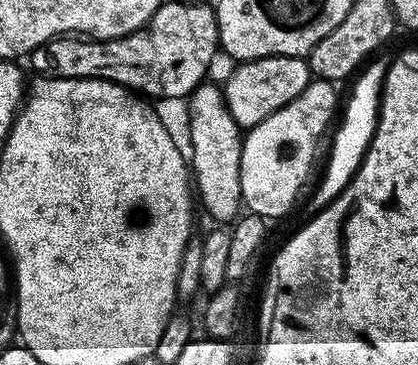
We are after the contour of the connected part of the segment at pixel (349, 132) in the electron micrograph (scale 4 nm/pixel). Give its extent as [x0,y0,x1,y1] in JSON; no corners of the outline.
[311,57,387,213]

